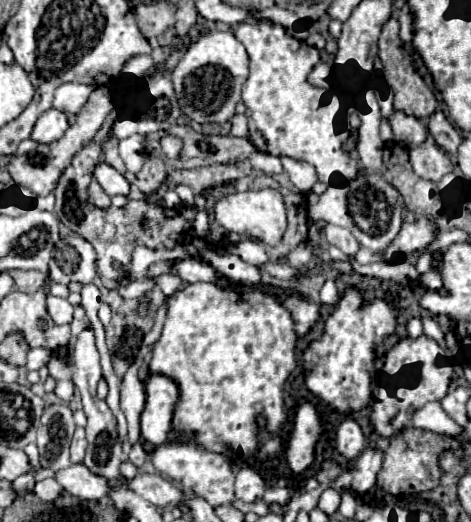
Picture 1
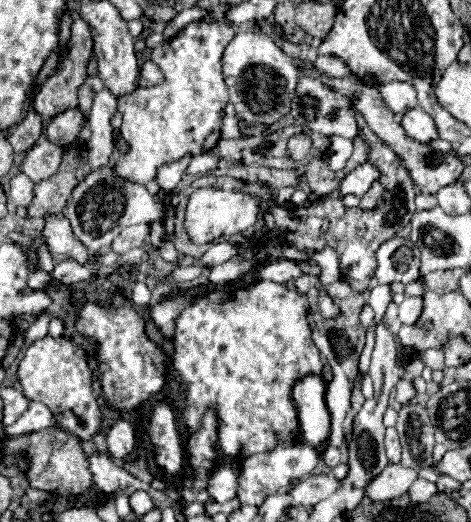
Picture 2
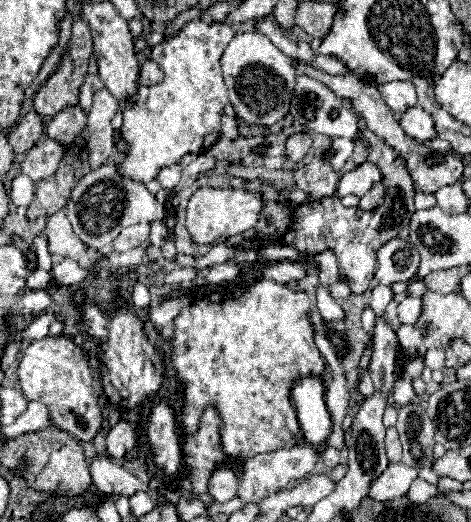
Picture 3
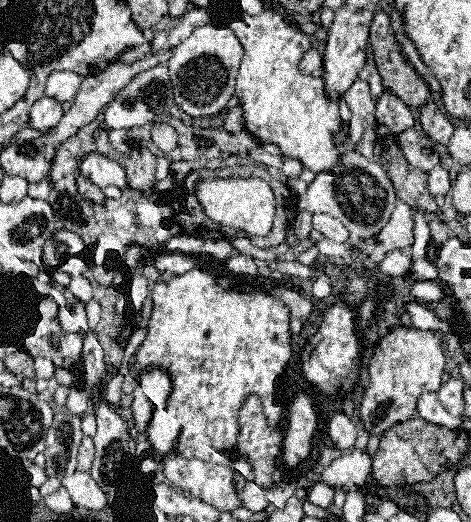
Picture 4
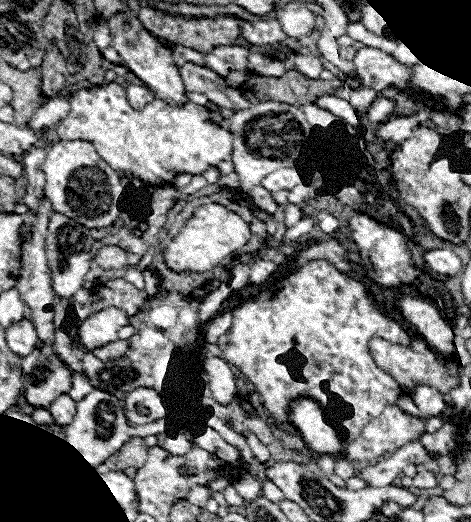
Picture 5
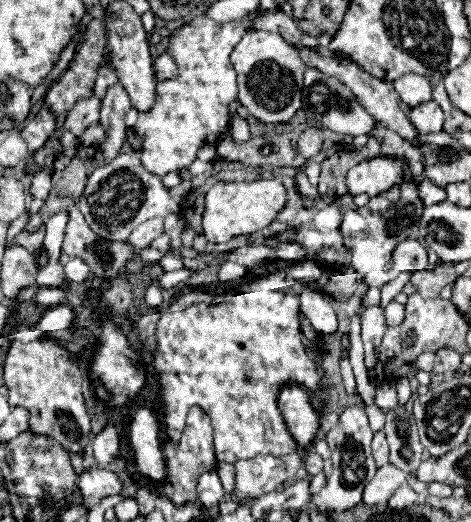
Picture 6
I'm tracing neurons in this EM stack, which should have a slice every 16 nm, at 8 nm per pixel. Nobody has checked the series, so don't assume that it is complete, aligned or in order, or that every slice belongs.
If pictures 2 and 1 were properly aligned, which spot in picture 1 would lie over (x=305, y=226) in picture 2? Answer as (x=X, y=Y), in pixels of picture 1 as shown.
(x=165, y=226)

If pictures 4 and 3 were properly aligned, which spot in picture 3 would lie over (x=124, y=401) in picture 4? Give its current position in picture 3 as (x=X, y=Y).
(x=354, y=392)

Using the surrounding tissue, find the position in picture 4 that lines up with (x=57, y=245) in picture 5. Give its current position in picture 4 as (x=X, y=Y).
(x=142, y=86)

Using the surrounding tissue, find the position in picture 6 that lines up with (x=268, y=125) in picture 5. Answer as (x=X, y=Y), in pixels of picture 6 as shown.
(x=110, y=189)

